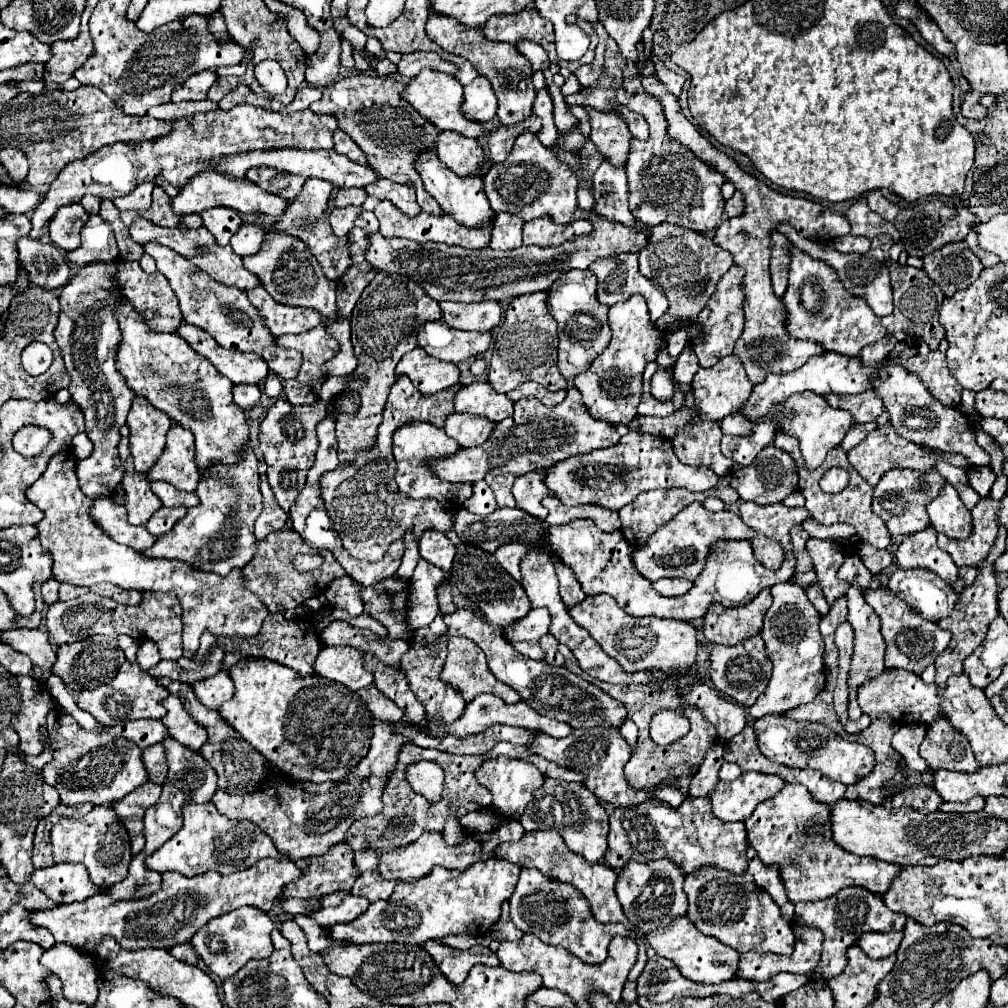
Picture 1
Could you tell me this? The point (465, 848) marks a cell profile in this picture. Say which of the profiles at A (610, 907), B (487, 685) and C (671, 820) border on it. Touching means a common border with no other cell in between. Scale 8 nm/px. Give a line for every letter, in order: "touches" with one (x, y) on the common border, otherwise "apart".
A: touches (506, 841)
B: apart
C: apart

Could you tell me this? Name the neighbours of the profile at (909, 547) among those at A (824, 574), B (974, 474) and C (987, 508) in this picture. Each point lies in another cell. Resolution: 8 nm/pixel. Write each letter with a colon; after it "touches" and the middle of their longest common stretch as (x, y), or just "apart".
A: apart
B: apart
C: touches (945, 551)

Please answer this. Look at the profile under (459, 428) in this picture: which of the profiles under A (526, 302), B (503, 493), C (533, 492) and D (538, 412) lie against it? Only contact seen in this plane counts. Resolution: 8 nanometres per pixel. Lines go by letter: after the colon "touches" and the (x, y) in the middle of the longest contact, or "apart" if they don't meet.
A: apart
B: apart
C: apart
D: touches (483, 443)

